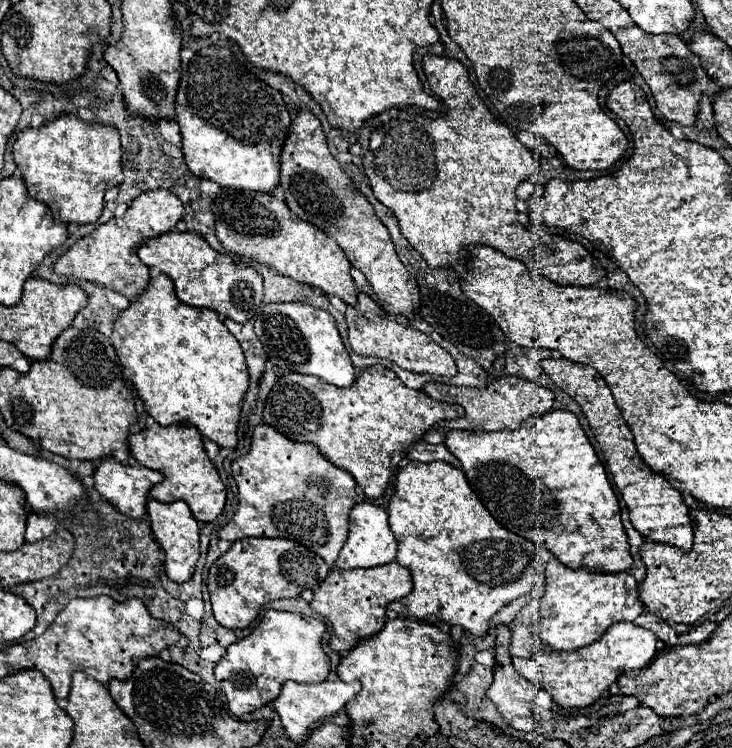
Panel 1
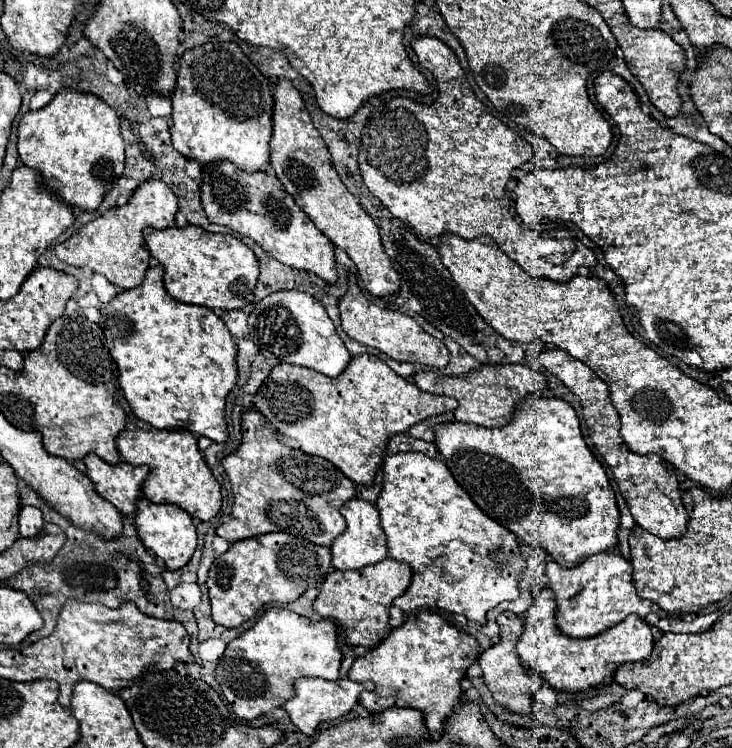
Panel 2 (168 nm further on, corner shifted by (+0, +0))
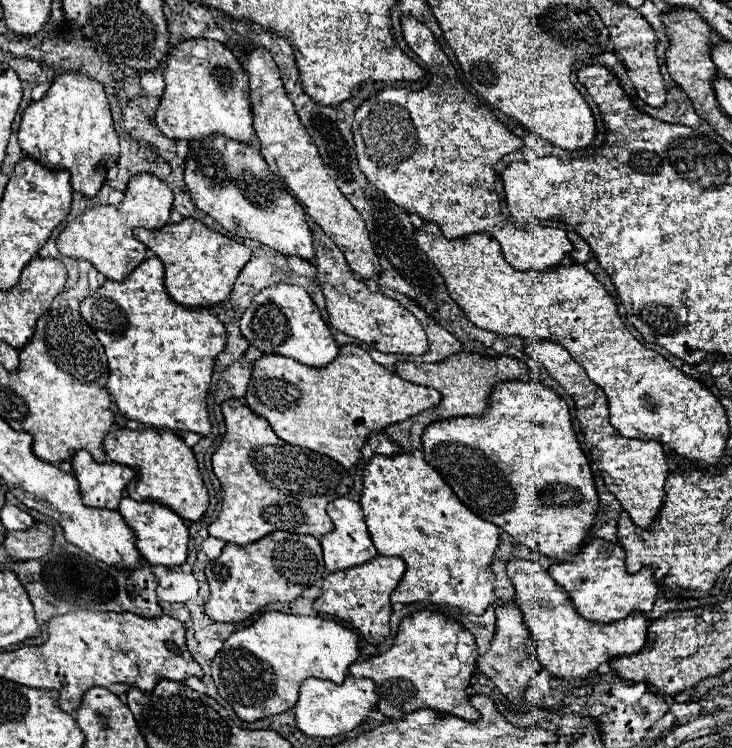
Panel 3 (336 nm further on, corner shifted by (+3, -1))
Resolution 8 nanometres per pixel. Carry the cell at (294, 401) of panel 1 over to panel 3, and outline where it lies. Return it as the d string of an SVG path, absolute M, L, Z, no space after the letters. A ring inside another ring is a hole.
M357 344L341 346L337 358L325 368L311 368L285 356L263 356L253 366L253 378L245 396L245 404L251 408L251 412L265 418L281 440L329 456L345 470L351 470L361 460L361 448L367 444L371 432L383 430L427 408L433 408L439 404L439 400L441 396L437 390L405 382L393 370L377 364L369 352Z

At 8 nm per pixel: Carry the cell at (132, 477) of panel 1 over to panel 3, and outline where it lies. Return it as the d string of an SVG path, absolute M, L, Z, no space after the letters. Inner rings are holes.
M79 450L73 460L73 474L79 480L83 502L95 508L117 510L129 480L135 476L133 468L115 462L95 462L85 450Z

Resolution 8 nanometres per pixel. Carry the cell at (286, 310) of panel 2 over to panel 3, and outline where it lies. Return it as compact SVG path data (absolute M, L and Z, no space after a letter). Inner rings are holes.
M279 284L275 288L259 292L247 312L241 316L241 334L263 354L281 354L313 368L331 364L339 352L339 346L335 344L331 330L321 318L319 308L299 286Z

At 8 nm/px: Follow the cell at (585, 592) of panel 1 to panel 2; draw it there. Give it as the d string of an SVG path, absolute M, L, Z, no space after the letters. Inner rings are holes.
M620 551L596 553L588 557L584 563L570 569L550 561L546 567L546 575L548 575L548 587L556 593L556 603L558 603L556 623L560 631L568 637L596 635L618 625L632 613L646 617L652 611L652 601L638 597L632 583L630 561L626 561Z

